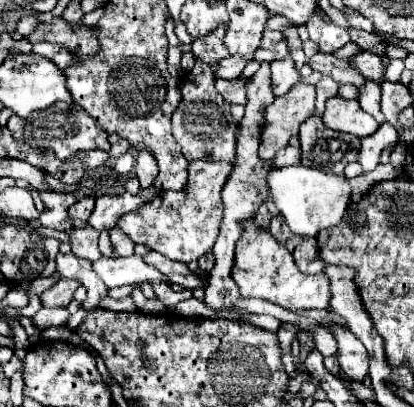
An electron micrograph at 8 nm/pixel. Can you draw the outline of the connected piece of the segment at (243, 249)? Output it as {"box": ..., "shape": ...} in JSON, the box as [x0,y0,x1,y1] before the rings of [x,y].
{"box":[231,221,331,311],"shape":[[[243,221],[243,235],[235,249],[235,265],[231,269],[231,275],[239,285],[243,297],[261,297],[289,311],[329,307],[331,293],[325,273],[301,273],[293,261],[293,255],[283,245],[277,245],[277,241],[273,241],[273,235],[265,229],[259,229],[253,221]]]}

